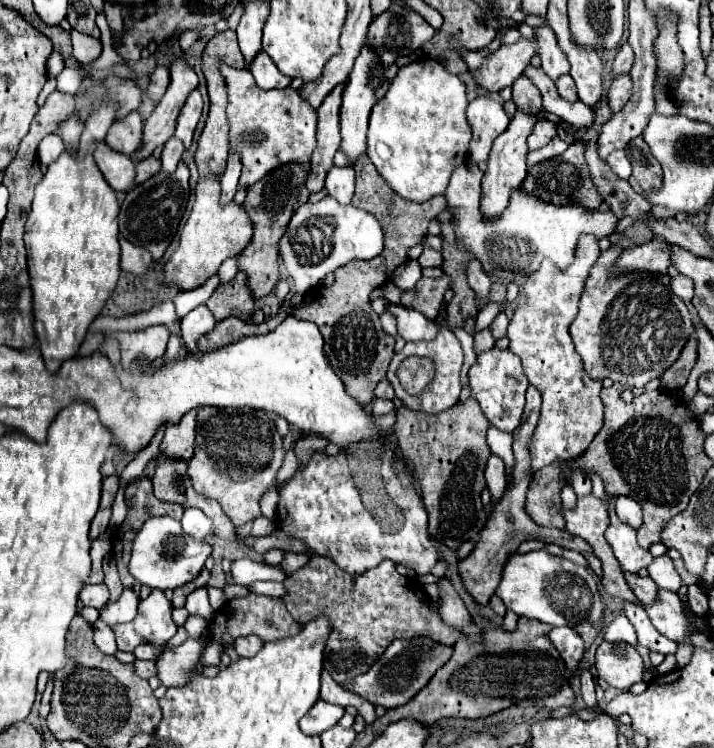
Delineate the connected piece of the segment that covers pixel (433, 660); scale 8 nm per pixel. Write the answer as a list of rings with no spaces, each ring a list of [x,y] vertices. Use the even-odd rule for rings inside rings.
[[[422,637],[394,639],[394,643],[390,643],[390,647],[370,667],[368,673],[354,677],[354,681],[348,685],[348,691],[354,691],[360,697],[368,699],[372,705],[382,705],[386,709],[404,705],[432,679],[436,669],[440,669],[450,659],[450,655],[452,655],[452,647],[432,639],[422,639]],[[424,643],[426,643],[426,651],[424,651]]]

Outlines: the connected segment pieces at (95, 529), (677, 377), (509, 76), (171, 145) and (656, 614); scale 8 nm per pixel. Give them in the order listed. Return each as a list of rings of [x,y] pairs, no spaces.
[[[100,509],[92,521],[90,527],[90,539],[98,539],[106,529],[108,529],[108,521],[110,521],[110,509]]]
[[[692,335],[686,343],[686,347],[682,349],[680,357],[676,359],[676,363],[664,371],[664,375],[660,377],[662,379],[662,387],[664,389],[680,389],[684,387],[686,379],[688,379],[688,373],[690,369],[694,367],[696,363],[696,349],[698,349],[698,339]]]
[[[520,37],[520,41],[516,41],[514,45],[498,47],[484,59],[482,67],[472,73],[476,83],[486,91],[500,91],[502,87],[512,85],[536,55],[536,43],[536,37]]]
[[[172,137],[170,141],[166,141],[164,151],[162,151],[162,157],[160,157],[160,159],[162,159],[162,171],[174,173],[178,161],[180,161],[180,157],[182,157],[182,153],[184,153],[182,141],[178,141],[176,137]]]
[[[660,589],[658,601],[654,605],[646,607],[646,613],[648,613],[650,621],[654,623],[654,627],[668,639],[672,639],[676,643],[688,641],[690,625],[688,625],[688,617],[684,615],[680,597],[676,593]]]

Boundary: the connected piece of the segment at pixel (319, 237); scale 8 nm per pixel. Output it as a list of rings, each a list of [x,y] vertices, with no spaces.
[[[332,195],[316,203],[304,203],[298,207],[290,225],[280,239],[280,255],[286,271],[294,279],[294,291],[304,295],[308,289],[318,285],[328,273],[346,265],[352,259],[374,259],[382,253],[384,233],[368,211],[354,205],[340,205]]]

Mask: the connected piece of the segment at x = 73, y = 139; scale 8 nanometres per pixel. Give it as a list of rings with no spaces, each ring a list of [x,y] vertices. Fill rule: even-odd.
[[[74,115],[66,123],[62,123],[62,127],[56,131],[56,135],[64,139],[66,147],[72,147],[72,149],[78,145],[80,133],[82,133],[82,121],[78,121]]]

